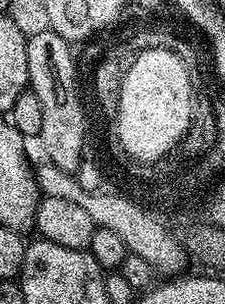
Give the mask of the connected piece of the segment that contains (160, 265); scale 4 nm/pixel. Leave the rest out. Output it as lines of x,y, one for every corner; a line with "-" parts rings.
42,163
41,166
38,164
35,176
38,190
44,196
55,199
71,199
71,203
79,203
79,207
83,207
83,211
87,211
87,215
91,215
96,228
115,231
115,235
119,235
119,239
123,239
126,250
129,253
139,255
139,259
145,260
153,268
154,274
165,279
172,279
186,272
187,260
183,250
177,247
177,241
164,236
161,228
152,225
152,222
149,222
149,217
142,216
140,209
134,209
129,202
123,201
122,196
118,193
109,195
105,191
101,195
90,196
78,186
74,174
48,163

